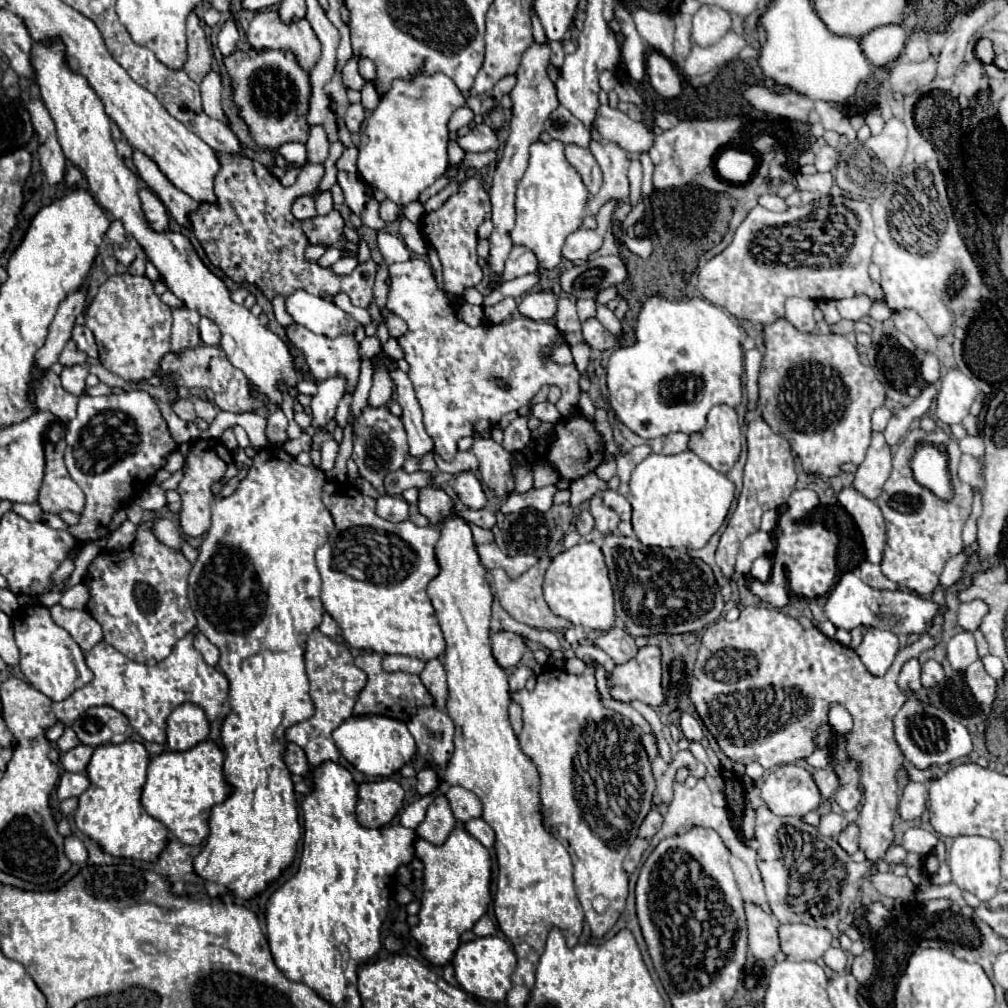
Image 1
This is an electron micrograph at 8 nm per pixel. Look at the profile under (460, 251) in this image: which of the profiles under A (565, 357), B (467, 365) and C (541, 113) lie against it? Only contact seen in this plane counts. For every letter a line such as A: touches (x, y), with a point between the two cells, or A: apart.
A: apart
B: touches (452, 292)
C: touches (490, 203)

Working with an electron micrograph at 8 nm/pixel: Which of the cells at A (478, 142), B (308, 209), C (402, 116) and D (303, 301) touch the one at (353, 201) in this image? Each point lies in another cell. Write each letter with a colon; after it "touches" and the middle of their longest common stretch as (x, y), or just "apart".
A: apart
B: apart
C: touches (364, 180)
D: apart

